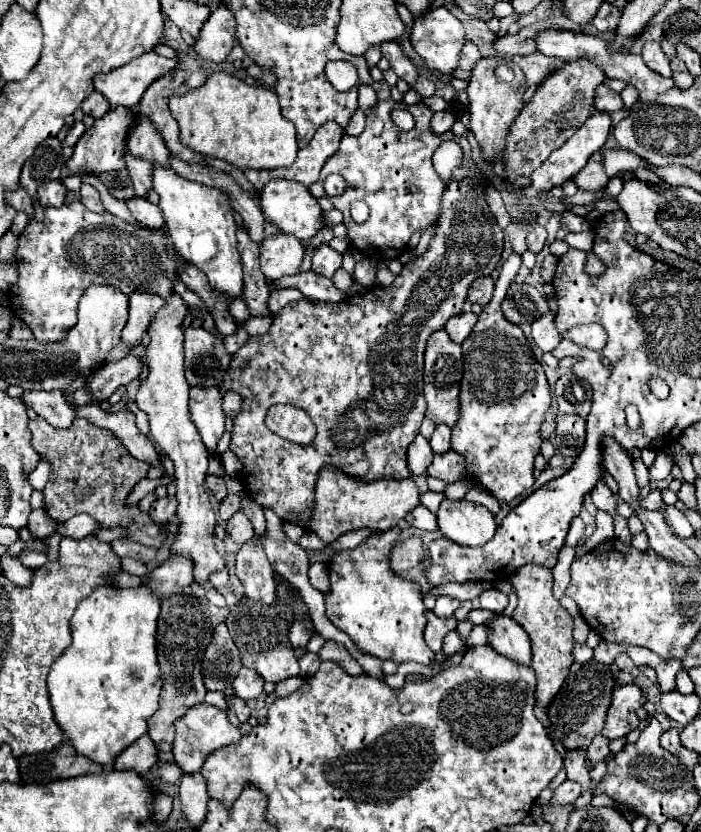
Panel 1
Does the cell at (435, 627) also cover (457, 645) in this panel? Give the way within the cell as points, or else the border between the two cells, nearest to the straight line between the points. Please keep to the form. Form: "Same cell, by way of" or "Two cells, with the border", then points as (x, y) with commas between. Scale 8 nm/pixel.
Two cells, with the border (443, 654), (444, 638), (451, 631), (455, 630)

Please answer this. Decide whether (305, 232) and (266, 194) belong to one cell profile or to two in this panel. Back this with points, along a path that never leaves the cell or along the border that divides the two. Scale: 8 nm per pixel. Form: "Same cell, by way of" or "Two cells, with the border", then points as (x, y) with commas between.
Same cell, by way of (310, 225)

